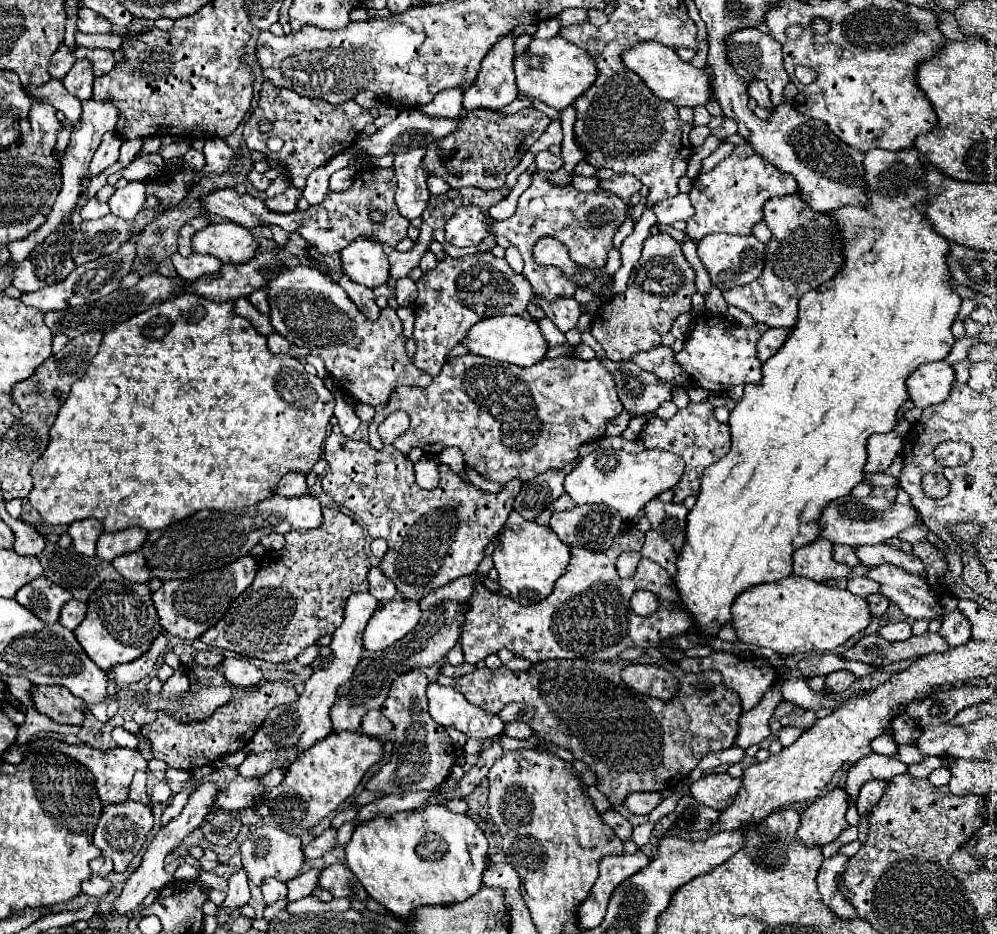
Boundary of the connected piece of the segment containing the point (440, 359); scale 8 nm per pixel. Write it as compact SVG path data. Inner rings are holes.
M475 253L453 259L445 255L443 261L417 281L415 309L415 333L417 351L413 363L417 369L439 375L441 365L449 359L449 351L463 343L471 325L495 317L495 315L519 315L533 299L531 285L523 275L517 275L505 259L497 259L493 253Z

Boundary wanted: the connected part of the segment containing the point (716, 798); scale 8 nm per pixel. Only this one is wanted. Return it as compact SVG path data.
M711 773L695 781L689 791L699 803L723 811L733 803L739 787L741 779L733 779L727 773Z

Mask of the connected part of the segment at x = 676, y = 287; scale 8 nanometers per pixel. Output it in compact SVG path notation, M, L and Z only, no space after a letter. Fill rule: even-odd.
M667 233L651 235L645 241L645 247L643 247L639 263L635 265L635 271L631 271L625 293L621 293L619 297L613 297L611 301L603 303L595 311L593 325L591 325L591 335L605 349L607 359L611 359L611 361L629 361L629 357L633 353L647 351L647 349L653 349L655 345L661 345L661 333L671 331L673 321L681 313L691 311L691 295L693 293L695 293L695 271L691 269L691 265L683 257L681 245Z

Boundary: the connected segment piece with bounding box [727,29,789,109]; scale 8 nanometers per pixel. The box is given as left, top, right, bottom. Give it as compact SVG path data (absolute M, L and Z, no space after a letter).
M743 29L743 33L735 33L735 37L731 37L731 41L727 43L727 57L733 65L733 69L747 81L755 81L761 79L767 83L769 91L771 91L771 109L775 109L777 105L781 105L785 101L783 97L783 89L789 83L789 75L783 69L783 57L781 57L781 45L769 37L763 35L759 29Z

